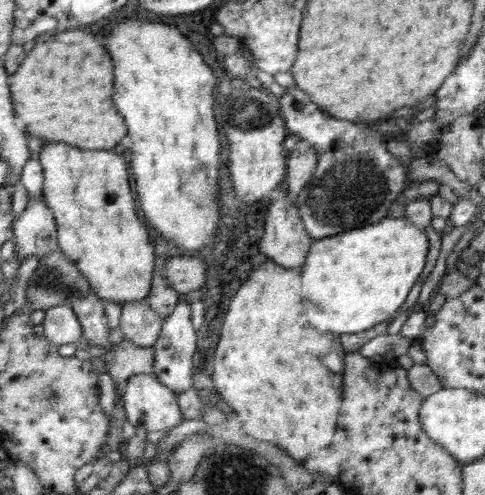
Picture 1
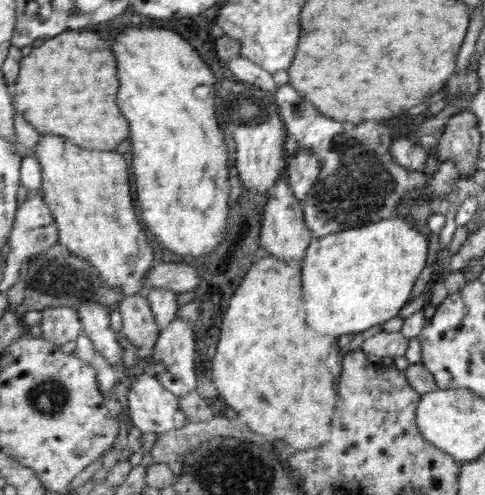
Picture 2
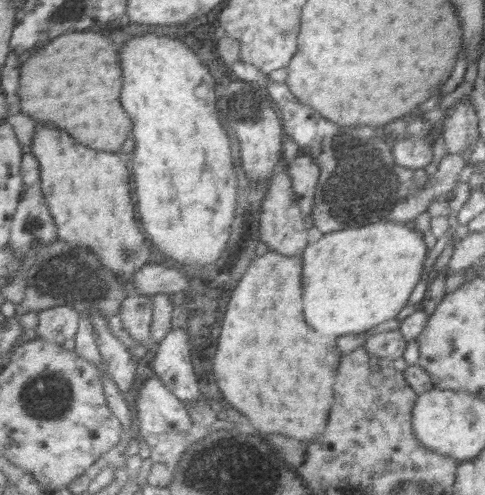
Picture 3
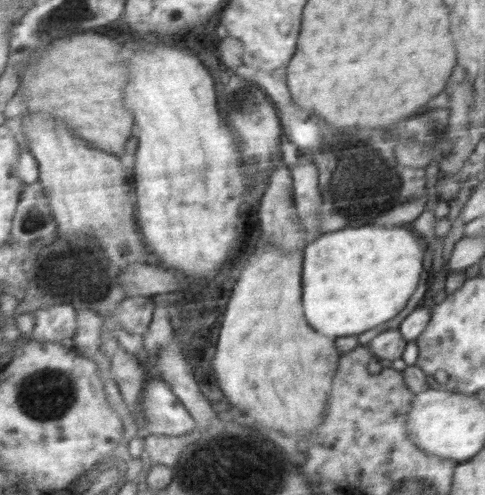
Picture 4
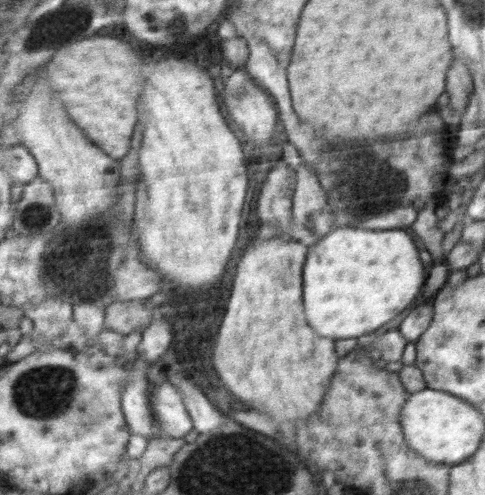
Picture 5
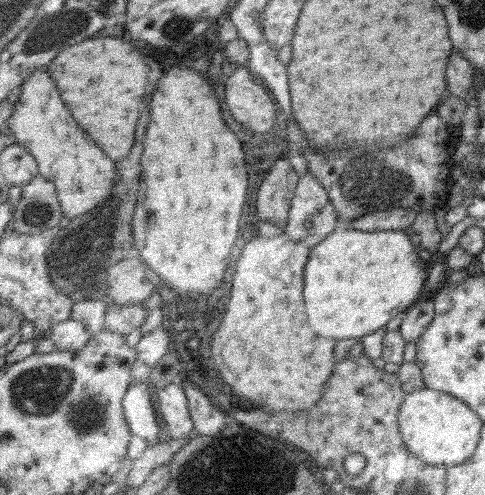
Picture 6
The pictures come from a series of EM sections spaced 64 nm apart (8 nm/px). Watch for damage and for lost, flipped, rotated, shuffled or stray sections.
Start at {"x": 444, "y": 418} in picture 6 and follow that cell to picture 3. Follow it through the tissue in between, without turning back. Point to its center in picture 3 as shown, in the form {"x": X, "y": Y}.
{"x": 455, "y": 423}

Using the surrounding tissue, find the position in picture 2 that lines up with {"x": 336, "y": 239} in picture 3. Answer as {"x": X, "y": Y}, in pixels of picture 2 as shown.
{"x": 336, "y": 239}

